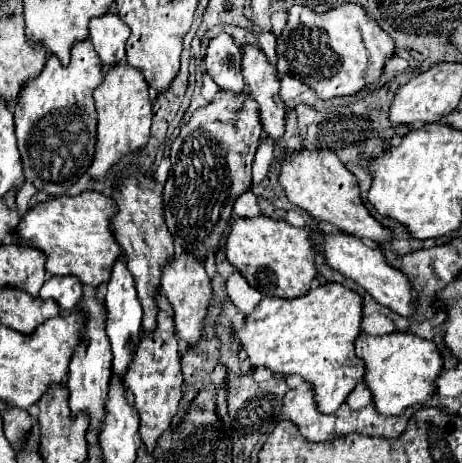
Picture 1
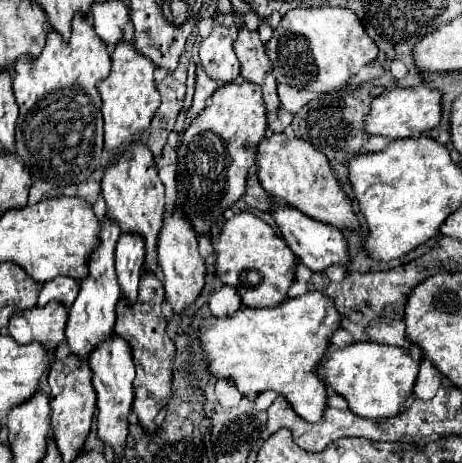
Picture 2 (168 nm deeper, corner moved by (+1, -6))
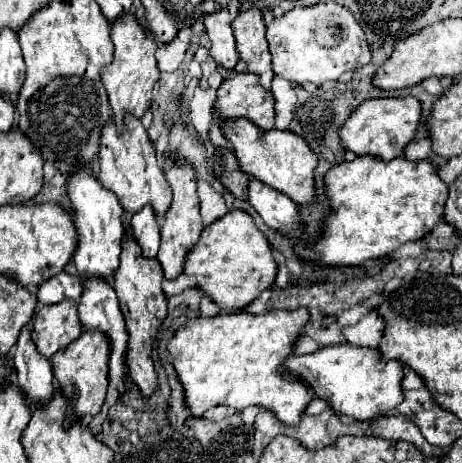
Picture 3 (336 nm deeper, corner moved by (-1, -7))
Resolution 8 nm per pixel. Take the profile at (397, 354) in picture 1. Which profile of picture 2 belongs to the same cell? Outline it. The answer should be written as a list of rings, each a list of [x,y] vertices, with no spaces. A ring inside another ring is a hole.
[[[354,342],[346,348],[328,352],[318,366],[318,374],[328,386],[348,400],[348,406],[354,414],[370,420],[384,420],[394,418],[414,396],[420,364],[422,362],[414,360],[406,348],[378,342]]]

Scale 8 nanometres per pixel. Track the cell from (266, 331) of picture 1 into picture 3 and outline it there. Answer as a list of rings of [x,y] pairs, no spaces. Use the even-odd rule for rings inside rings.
[[[268,311],[264,315],[250,313],[230,313],[218,317],[196,317],[180,325],[174,337],[168,341],[166,349],[170,361],[176,369],[176,375],[184,387],[184,403],[192,417],[202,417],[206,409],[216,405],[226,405],[234,411],[242,411],[248,405],[260,405],[276,415],[286,425],[300,423],[304,407],[312,399],[312,389],[300,383],[298,379],[286,375],[282,371],[282,361],[292,353],[292,343],[300,335],[300,327],[304,327],[304,319],[308,319],[308,311]]]

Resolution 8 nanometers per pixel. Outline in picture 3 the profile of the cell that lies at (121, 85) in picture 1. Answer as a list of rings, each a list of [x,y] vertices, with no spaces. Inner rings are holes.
[[[128,13],[112,23],[112,41],[114,41],[114,59],[110,65],[102,69],[102,83],[108,91],[108,101],[114,111],[114,121],[118,129],[122,129],[124,111],[132,113],[134,117],[142,117],[144,111],[152,103],[152,87],[160,77],[156,67],[156,41],[146,33],[146,29],[136,21],[136,15]]]

